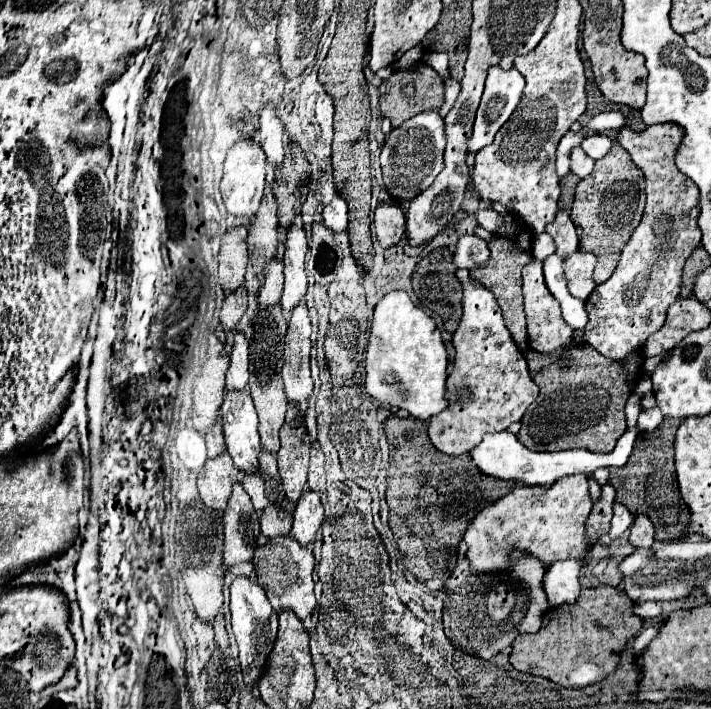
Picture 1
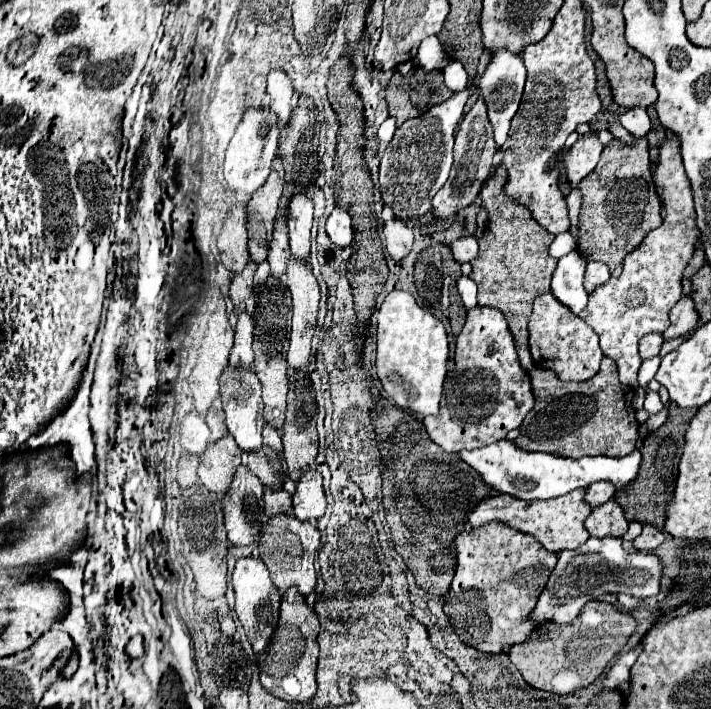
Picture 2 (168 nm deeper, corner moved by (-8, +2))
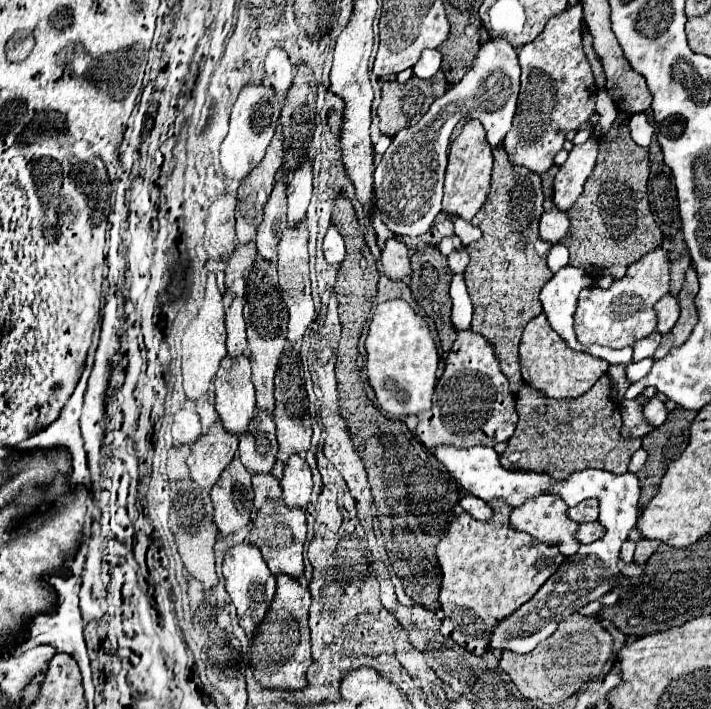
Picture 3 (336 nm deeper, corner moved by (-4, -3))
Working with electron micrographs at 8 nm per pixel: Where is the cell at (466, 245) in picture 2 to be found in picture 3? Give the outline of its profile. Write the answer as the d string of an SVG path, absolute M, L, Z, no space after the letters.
M447 236L447 238L443 238L443 240L439 242L439 252L445 254L445 256L449 256L451 252L459 250L461 246L463 246L463 244L461 244L461 240L459 240L457 236Z

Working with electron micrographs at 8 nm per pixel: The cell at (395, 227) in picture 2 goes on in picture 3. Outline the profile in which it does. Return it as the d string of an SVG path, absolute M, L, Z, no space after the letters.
M389 238L385 242L383 254L381 254L381 264L383 264L383 272L385 276L393 278L393 280L403 280L405 284L411 278L411 264L409 264L409 250L403 242Z

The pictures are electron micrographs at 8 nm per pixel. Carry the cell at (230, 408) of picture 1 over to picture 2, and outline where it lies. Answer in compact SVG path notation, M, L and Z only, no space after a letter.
M227 367L225 375L221 375L221 401L227 415L227 429L235 437L241 451L259 451L261 441L261 429L265 425L263 421L263 401L261 401L261 383L255 377L253 369L233 369Z

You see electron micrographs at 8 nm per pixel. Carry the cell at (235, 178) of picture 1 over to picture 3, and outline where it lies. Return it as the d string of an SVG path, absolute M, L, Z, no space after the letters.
M249 82L241 94L237 96L233 110L231 110L231 122L229 122L229 132L225 136L225 140L221 142L221 166L223 172L229 180L237 180L241 182L245 178L245 174L249 174L249 170L253 170L253 166L257 166L257 162L261 162L261 158L265 156L265 150L273 138L279 114L281 114L281 96L277 96L277 92L265 84L255 84Z

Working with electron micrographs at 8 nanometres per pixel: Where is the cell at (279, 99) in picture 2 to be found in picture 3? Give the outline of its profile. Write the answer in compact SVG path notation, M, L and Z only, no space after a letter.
M273 48L267 54L265 60L265 72L267 72L267 80L273 88L277 88L277 94L285 96L291 82L293 82L293 66L289 62L289 56L283 48Z

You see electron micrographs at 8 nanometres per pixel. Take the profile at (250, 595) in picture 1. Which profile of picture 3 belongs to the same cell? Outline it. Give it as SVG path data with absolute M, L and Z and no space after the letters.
M235 544L233 548L229 548L225 552L223 558L223 576L225 576L225 588L237 608L237 616L239 616L239 624L241 628L247 632L247 636L251 636L251 632L261 624L261 620L265 618L273 594L275 594L275 576L273 572L267 568L261 550L253 544Z

